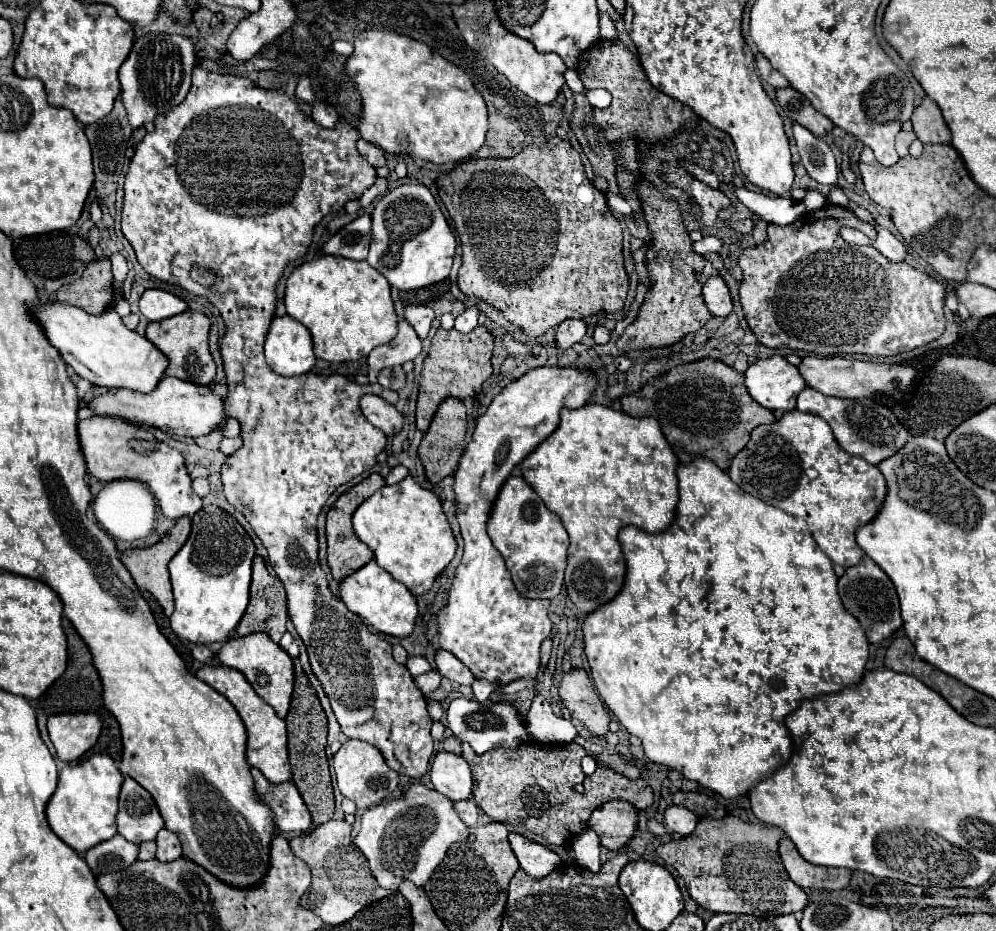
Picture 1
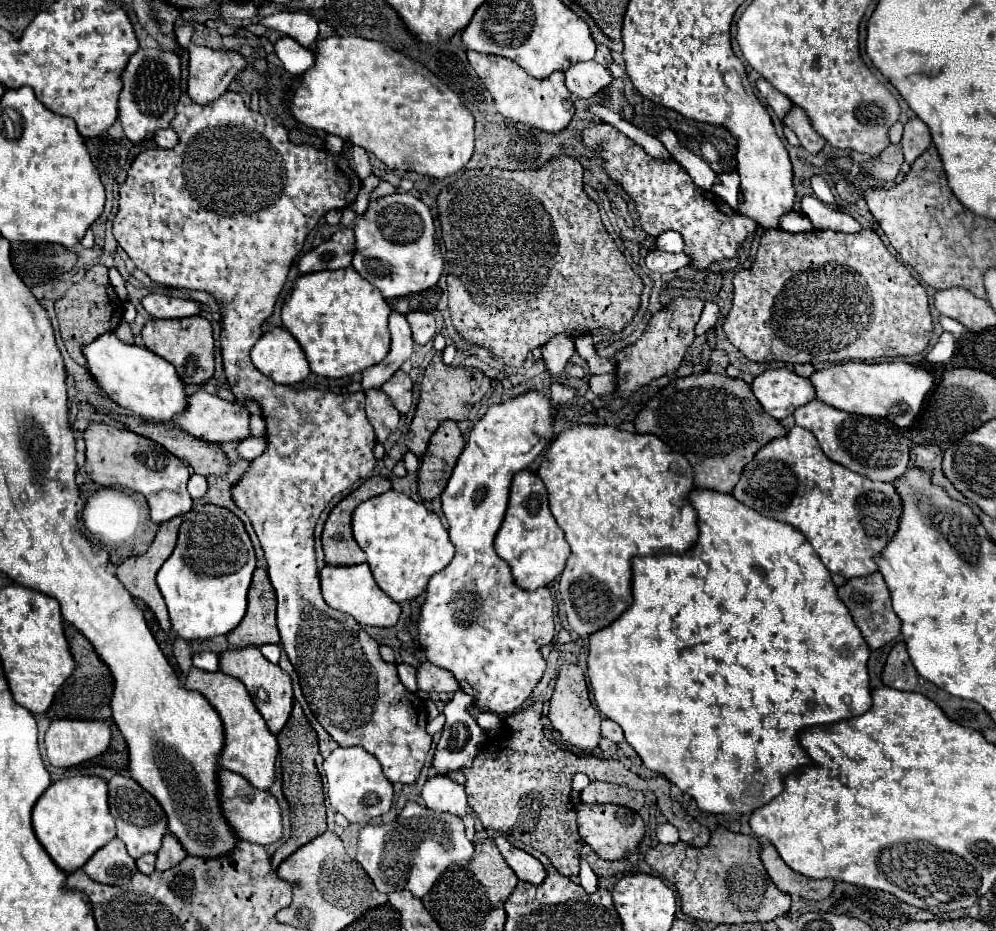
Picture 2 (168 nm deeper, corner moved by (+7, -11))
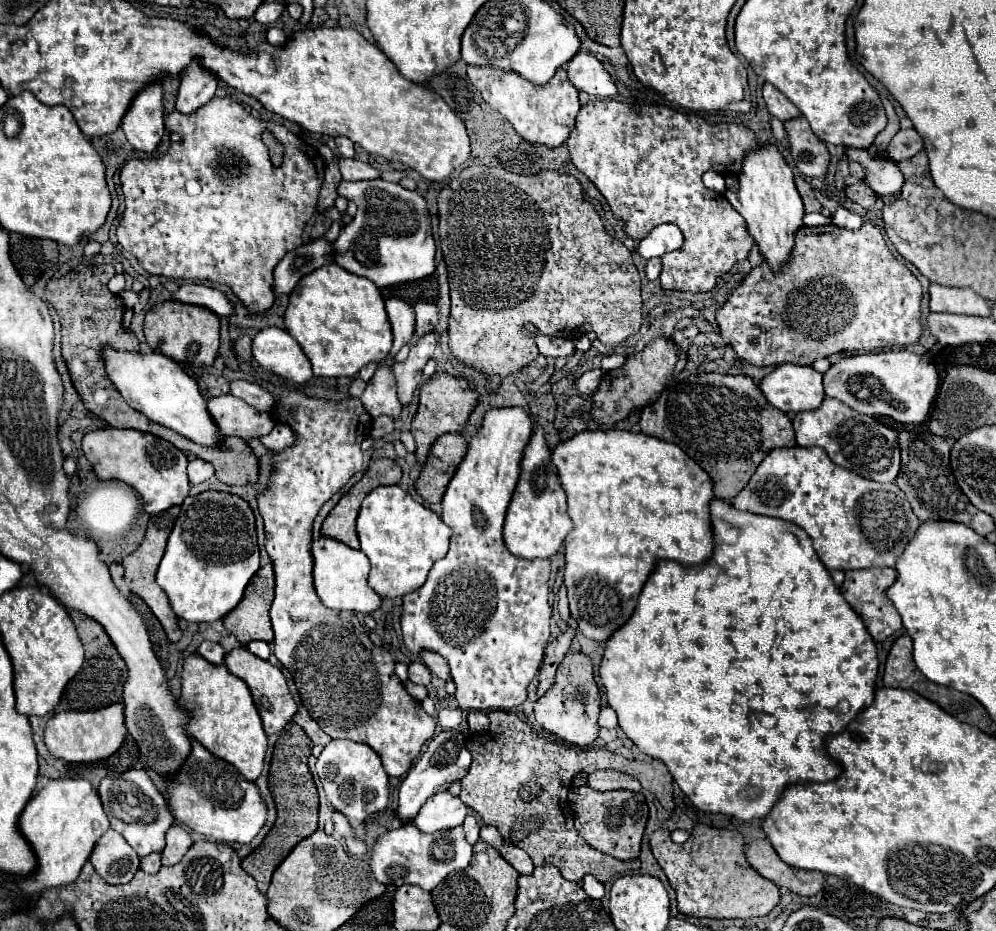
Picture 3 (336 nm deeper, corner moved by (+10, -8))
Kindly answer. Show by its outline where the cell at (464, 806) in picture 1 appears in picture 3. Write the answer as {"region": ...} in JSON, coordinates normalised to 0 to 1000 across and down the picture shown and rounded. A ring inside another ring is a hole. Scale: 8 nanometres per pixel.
{"region":[[[469,876],[467,883],[465,883],[465,889],[467,889],[467,896],[469,896],[469,904],[477,907],[481,902],[481,885],[479,885],[477,876]]]}

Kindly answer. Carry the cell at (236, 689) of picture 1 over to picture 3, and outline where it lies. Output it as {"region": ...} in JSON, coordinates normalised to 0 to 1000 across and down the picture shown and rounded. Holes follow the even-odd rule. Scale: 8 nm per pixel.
{"region":[[[198,702],[186,707],[182,728],[184,739],[180,756],[192,767],[192,791],[196,791],[196,795],[200,795],[214,812],[234,821],[246,834],[246,838],[256,840],[264,827],[268,788],[248,735],[234,726],[224,713],[214,715],[208,709],[202,709]]]}

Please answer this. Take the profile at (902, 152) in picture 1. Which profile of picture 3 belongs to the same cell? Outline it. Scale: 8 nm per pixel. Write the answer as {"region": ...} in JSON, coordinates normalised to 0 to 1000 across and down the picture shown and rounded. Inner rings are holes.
{"region":[[[868,195],[848,200],[848,211],[850,211],[854,217],[860,217],[860,219],[864,219],[864,221],[868,221],[868,223],[877,221],[879,215],[881,215],[877,202],[872,202]]]}

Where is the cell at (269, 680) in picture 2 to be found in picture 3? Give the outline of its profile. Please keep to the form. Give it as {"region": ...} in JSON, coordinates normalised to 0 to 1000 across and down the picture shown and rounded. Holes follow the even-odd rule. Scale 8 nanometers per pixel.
{"region":[[[246,694],[228,700],[226,715],[230,718],[232,724],[240,726],[250,737],[254,754],[256,754],[256,758],[260,763],[260,769],[264,773],[264,782],[266,782],[268,788],[278,788],[280,784],[284,784],[294,773],[294,769],[298,765],[298,756],[296,756],[294,748],[290,745],[288,730],[284,726],[284,722],[278,715],[274,715],[268,709],[262,709],[260,705],[254,705]]]}

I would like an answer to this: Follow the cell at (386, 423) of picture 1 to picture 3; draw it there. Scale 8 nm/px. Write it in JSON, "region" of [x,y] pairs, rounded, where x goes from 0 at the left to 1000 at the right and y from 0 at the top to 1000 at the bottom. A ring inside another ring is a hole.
{"region":[[[385,395],[385,397],[377,400],[377,404],[368,410],[362,432],[374,449],[385,447],[385,445],[395,451],[401,449],[403,432],[399,430],[399,419],[397,419],[397,408],[393,402],[393,395]]]}

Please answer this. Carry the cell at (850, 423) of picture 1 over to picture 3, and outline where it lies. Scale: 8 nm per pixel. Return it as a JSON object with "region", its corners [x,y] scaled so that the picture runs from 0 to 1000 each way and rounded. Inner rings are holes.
{"region":[[[828,427],[824,438],[800,443],[796,449],[796,460],[802,479],[824,479],[840,501],[846,501],[870,516],[899,518],[903,509],[905,483],[901,475],[901,464],[874,447],[862,445],[842,430]]]}

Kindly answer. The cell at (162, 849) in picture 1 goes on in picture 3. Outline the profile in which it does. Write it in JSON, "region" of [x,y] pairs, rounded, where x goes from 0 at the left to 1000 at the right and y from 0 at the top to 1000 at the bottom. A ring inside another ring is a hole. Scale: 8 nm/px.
{"region":[[[174,885],[170,892],[168,892],[168,909],[166,913],[162,915],[164,919],[164,930],[174,930],[178,928],[186,915],[190,913],[190,909],[194,907],[192,898],[180,887],[180,885]]]}

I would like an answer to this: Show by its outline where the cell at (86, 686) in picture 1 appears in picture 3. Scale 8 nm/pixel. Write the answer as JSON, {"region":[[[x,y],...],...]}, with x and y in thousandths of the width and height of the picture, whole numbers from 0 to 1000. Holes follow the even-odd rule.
{"region":[[[69,655],[69,662],[75,668],[79,687],[85,694],[85,713],[83,720],[79,720],[77,726],[67,735],[61,748],[61,756],[55,763],[97,763],[117,756],[121,752],[121,739],[126,735],[126,722],[128,722],[126,711],[117,705],[117,698],[113,696],[113,692],[109,692],[105,677],[97,668],[89,666],[77,655]]]}

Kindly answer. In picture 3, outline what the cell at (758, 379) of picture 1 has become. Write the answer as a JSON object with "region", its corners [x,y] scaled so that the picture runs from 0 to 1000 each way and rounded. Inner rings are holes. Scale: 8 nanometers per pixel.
{"region":[[[784,391],[762,410],[762,419],[774,436],[788,445],[816,440],[828,427],[824,402],[814,393]]]}

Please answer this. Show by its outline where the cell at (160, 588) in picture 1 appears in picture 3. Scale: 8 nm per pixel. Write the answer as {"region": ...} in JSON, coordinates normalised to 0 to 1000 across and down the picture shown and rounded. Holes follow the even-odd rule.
{"region":[[[176,544],[176,546],[172,546],[172,548],[166,548],[166,550],[158,552],[158,554],[154,554],[154,556],[150,559],[150,565],[148,565],[148,574],[146,574],[144,584],[142,584],[134,595],[130,595],[128,599],[123,599],[123,610],[126,610],[126,619],[123,619],[123,621],[126,621],[128,632],[130,632],[134,638],[138,638],[138,640],[142,640],[142,642],[146,644],[146,649],[154,655],[154,660],[158,662],[158,666],[160,666],[162,672],[166,675],[168,685],[170,685],[172,690],[178,690],[178,687],[182,685],[182,677],[180,677],[180,672],[178,672],[178,662],[174,662],[174,655],[170,653],[170,644],[168,644],[166,636],[164,636],[164,634],[158,629],[158,625],[156,625],[156,614],[158,614],[158,608],[160,608],[160,604],[162,604],[162,599],[164,599],[164,593],[166,593],[166,586],[168,586],[168,578],[170,578],[172,569],[174,569],[174,563],[176,563],[178,552],[180,552],[180,546]]]}

